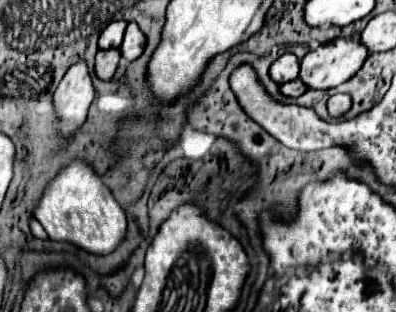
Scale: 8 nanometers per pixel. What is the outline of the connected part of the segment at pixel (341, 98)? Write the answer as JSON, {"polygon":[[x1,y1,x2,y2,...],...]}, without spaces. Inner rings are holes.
{"polygon":[[333,94,327,102,327,110,331,116,345,116,347,114,347,94]]}

